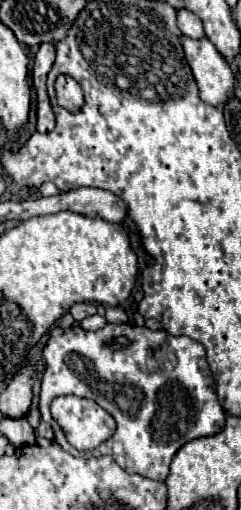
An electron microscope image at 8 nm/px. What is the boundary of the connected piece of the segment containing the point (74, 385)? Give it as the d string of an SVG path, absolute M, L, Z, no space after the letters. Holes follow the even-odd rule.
M75 323L69 329L51 329L43 359L45 373L39 395L41 417L55 429L55 441L75 457L111 455L127 473L165 481L171 459L183 443L215 435L225 427L225 411L215 393L215 379L205 361L205 349L189 337L173 337L163 329L151 331L131 323L107 323L101 331L85 331ZM117 337L125 337L127 345L111 349L111 341ZM67 393L93 399L111 413L117 423L115 433L93 451L73 449L59 423L49 413L51 399Z

